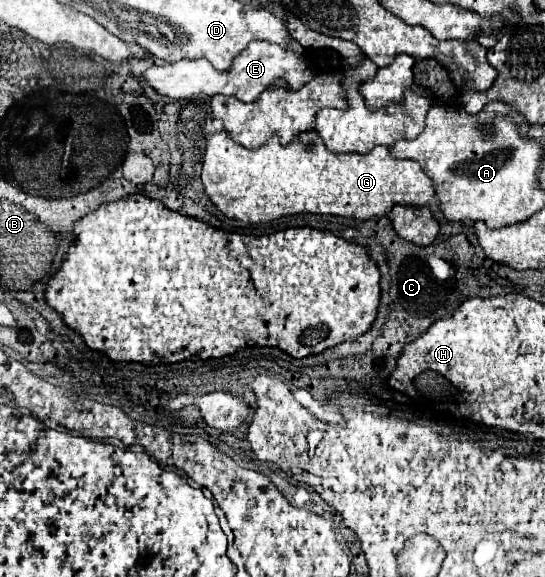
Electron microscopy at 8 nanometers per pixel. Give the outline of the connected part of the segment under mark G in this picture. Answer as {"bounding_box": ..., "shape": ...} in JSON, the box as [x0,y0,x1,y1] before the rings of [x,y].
{"bounding_box":[201,130,435,222],"shape":[[[315,130],[299,134],[293,142],[281,144],[279,136],[273,136],[259,150],[247,150],[235,144],[227,132],[217,132],[207,142],[203,156],[201,182],[209,200],[229,218],[241,222],[269,222],[281,216],[293,214],[331,214],[355,220],[371,220],[375,216],[387,216],[393,206],[425,206],[435,196],[431,178],[413,160],[395,160],[387,146],[375,146],[369,154],[333,154],[325,148]]]}

